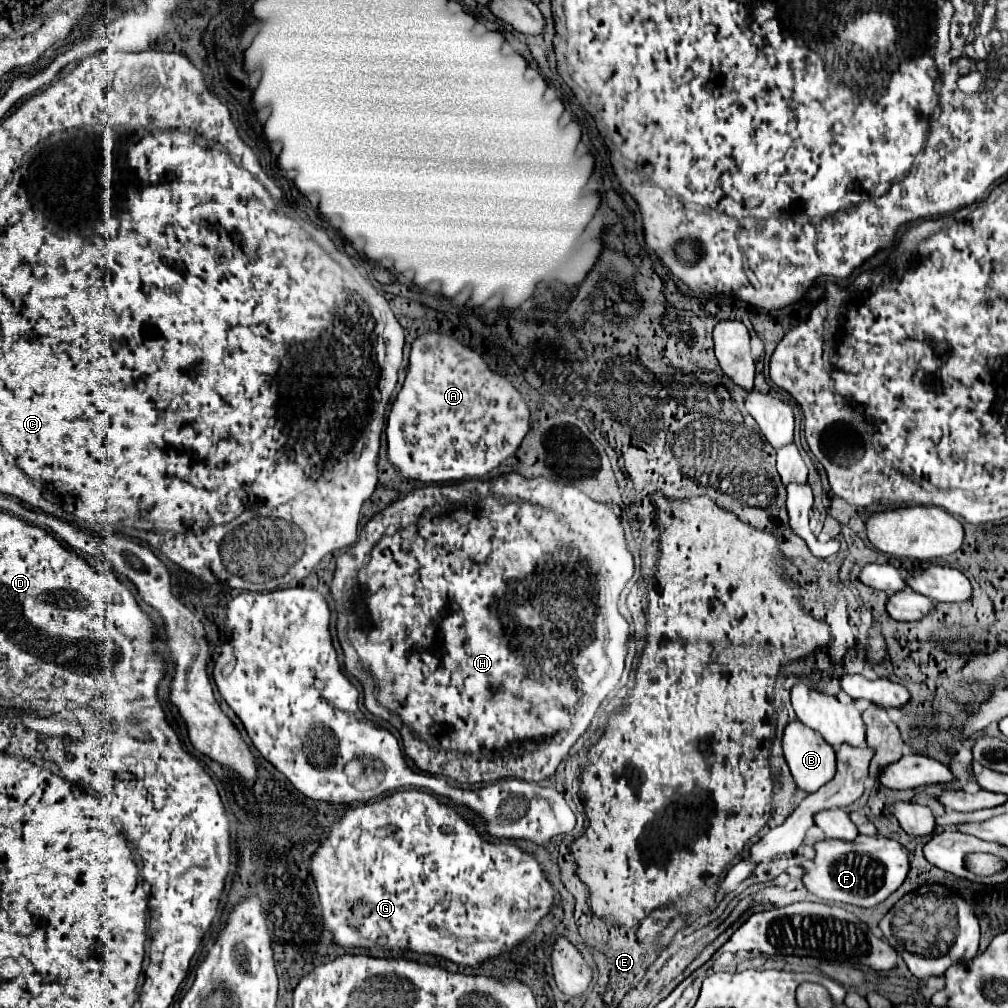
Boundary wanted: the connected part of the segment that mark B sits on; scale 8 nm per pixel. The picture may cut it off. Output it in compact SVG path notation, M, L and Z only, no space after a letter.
M790 722L784 730L784 740L782 740L782 748L784 748L784 758L790 766L790 772L794 776L794 782L796 786L806 792L806 794L812 794L816 792L818 788L822 788L824 784L828 784L832 780L832 776L836 776L836 754L834 754L834 748L830 744L824 742L824 738L806 728L802 722Z

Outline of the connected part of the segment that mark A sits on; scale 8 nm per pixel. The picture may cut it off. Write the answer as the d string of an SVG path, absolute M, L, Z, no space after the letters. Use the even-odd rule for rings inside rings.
M426 332L418 338L412 340L412 350L410 350L410 364L408 364L408 374L406 380L402 384L402 390L398 392L390 414L388 414L388 424L386 424L386 436L388 436L388 462L402 474L404 480L408 482L422 482L422 484L430 484L430 482L458 482L464 478L486 478L492 470L496 470L504 460L508 460L510 456L516 454L516 448L520 446L520 442L524 440L524 436L528 434L530 428L530 410L522 398L522 394L498 372L494 372L484 358L474 352L472 348L464 346L462 342L458 342L456 338L442 334L442 332Z

